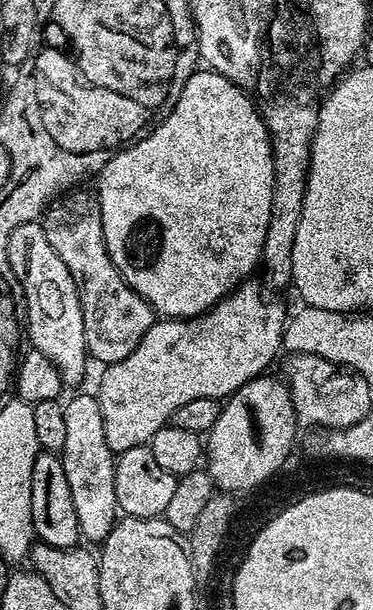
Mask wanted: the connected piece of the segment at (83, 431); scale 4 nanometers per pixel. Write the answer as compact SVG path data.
M95 394L76 395L64 403L66 417L66 445L58 452L66 469L66 482L77 513L80 534L92 545L99 545L116 524L118 508L114 493L116 455L106 445L106 428L102 425L102 409Z

